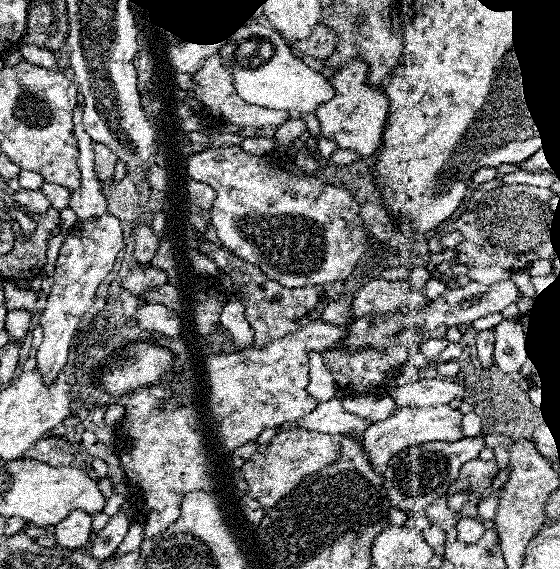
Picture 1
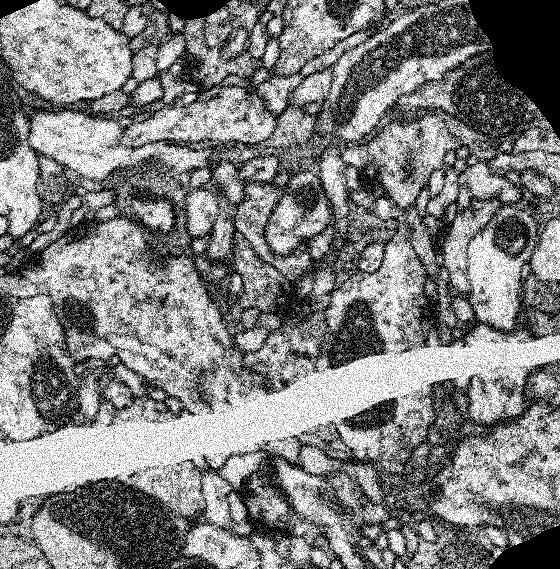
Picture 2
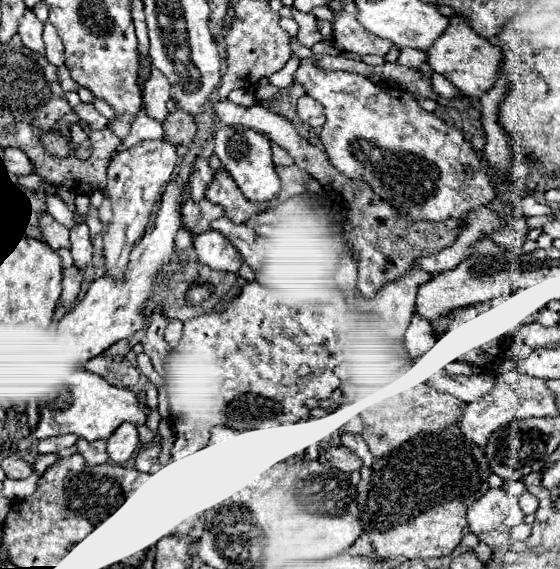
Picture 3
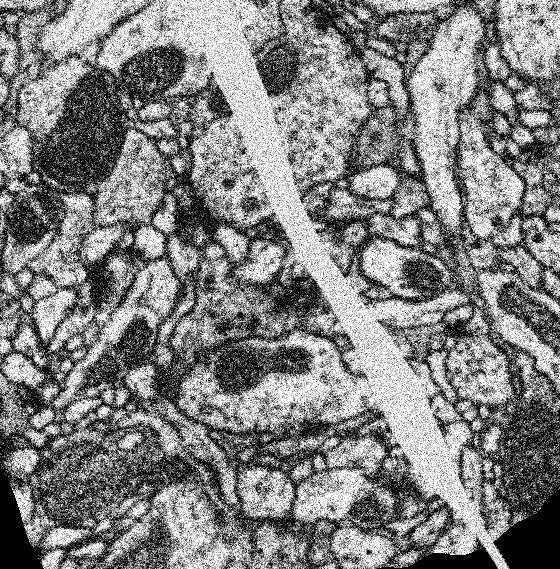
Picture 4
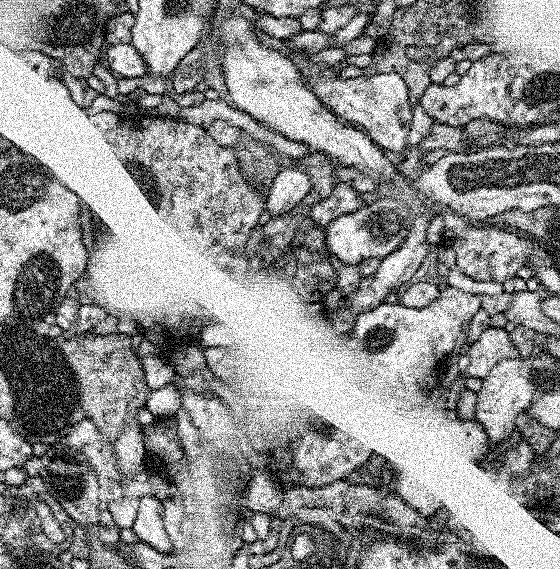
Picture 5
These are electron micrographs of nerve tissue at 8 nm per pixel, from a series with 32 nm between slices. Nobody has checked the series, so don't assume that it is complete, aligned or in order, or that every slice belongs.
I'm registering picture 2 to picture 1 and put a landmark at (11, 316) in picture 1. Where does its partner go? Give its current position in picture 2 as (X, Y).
(155, 81)

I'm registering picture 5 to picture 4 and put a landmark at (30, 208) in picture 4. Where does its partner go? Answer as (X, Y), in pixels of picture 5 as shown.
(58, 472)

